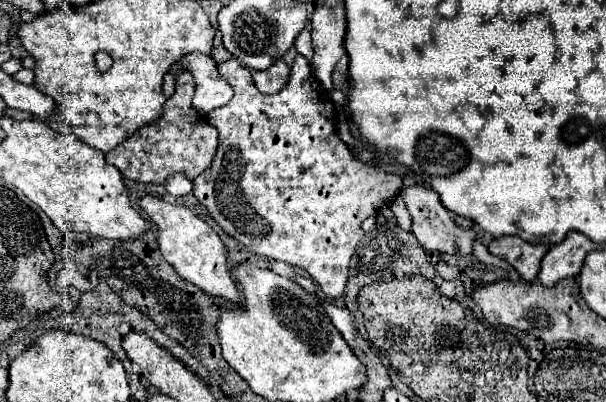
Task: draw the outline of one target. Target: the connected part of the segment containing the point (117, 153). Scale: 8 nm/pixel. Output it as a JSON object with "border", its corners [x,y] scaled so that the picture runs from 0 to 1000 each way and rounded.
{"border":[[[300,177],[290,192],[290,231],[274,251],[271,281],[261,301],[234,316],[221,331],[218,346],[208,346],[201,361],[175,381],[175,400],[182,410],[195,410],[198,430],[215,450],[271,460],[271,450],[290,430],[304,430],[310,445],[320,445],[337,420],[347,415],[356,366],[360,331],[350,311],[343,311],[340,291],[317,271],[320,241],[320,192],[310,177]]]}

